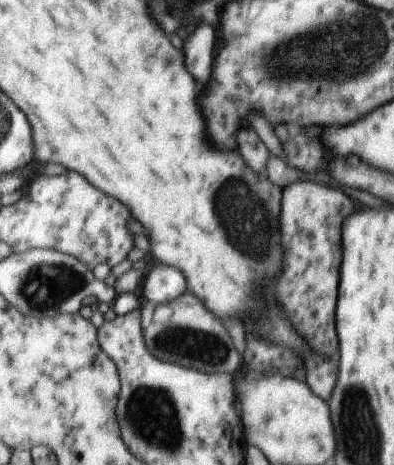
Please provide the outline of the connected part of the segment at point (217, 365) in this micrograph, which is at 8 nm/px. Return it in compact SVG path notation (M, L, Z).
M185 293L175 301L165 302L163 305L144 301L141 304L141 311L142 335L147 350L155 358L199 369L203 373L235 373L239 369L241 355L235 349L229 331L191 293Z

